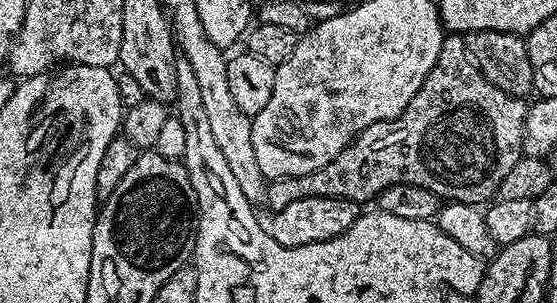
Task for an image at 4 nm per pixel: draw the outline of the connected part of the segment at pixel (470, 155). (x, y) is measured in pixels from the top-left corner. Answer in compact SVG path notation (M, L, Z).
M446 34L437 64L399 117L379 121L360 131L356 139L343 149L343 153L339 153L335 161L323 165L323 169L272 180L268 184L268 210L275 212L284 209L294 201L303 201L303 197L335 197L364 205L368 199L369 202L376 200L383 189L400 183L423 185L423 189L431 189L431 193L441 196L445 201L488 204L496 196L503 177L523 156L521 142L526 110L524 98L503 93L503 89L487 81L485 74L477 67L464 34Z

